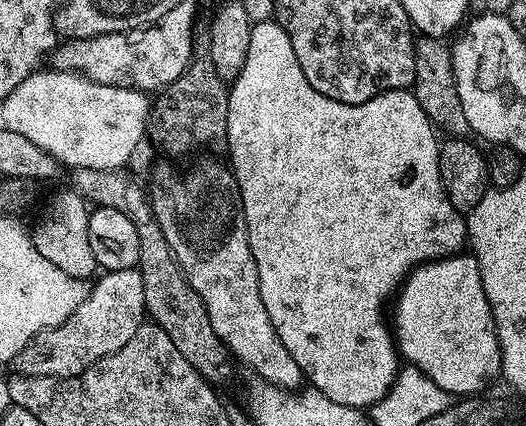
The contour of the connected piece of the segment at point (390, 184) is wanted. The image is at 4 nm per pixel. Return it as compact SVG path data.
M271 19L252 24L252 39L248 39L248 59L244 59L240 75L229 86L224 141L225 144L230 144L229 164L240 187L242 214L246 216L246 230L260 279L260 299L264 299L268 319L272 319L272 327L280 343L284 343L288 355L292 355L294 362L300 366L305 380L313 388L328 395L328 399L355 407L375 405L384 389L382 337L378 334L378 312L382 309L382 300L390 292L391 296L418 266L425 265L427 261L438 261L441 257L461 254L468 241L465 216L448 199L440 175L440 137L436 126L430 122L424 107L420 107L410 89L393 89L359 105L340 103L328 99L328 95L320 95L320 91L316 91L316 87L304 79L304 71L300 71L300 59L296 59L296 51L292 51L292 39L288 39L288 31L284 31L277 20Z

